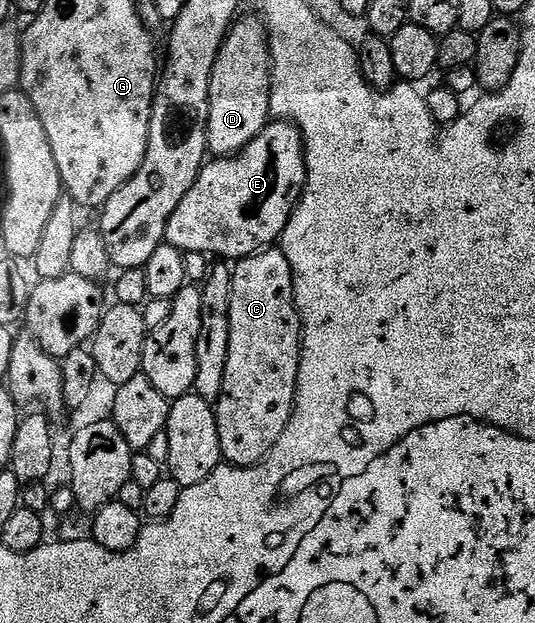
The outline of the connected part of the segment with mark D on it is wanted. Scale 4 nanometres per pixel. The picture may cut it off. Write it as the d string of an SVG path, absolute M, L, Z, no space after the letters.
M259 18L233 22L224 44L220 47L214 61L210 77L210 113L208 114L208 149L213 156L227 157L237 155L244 146L270 121L270 93L272 92L272 51L268 48L268 29Z

